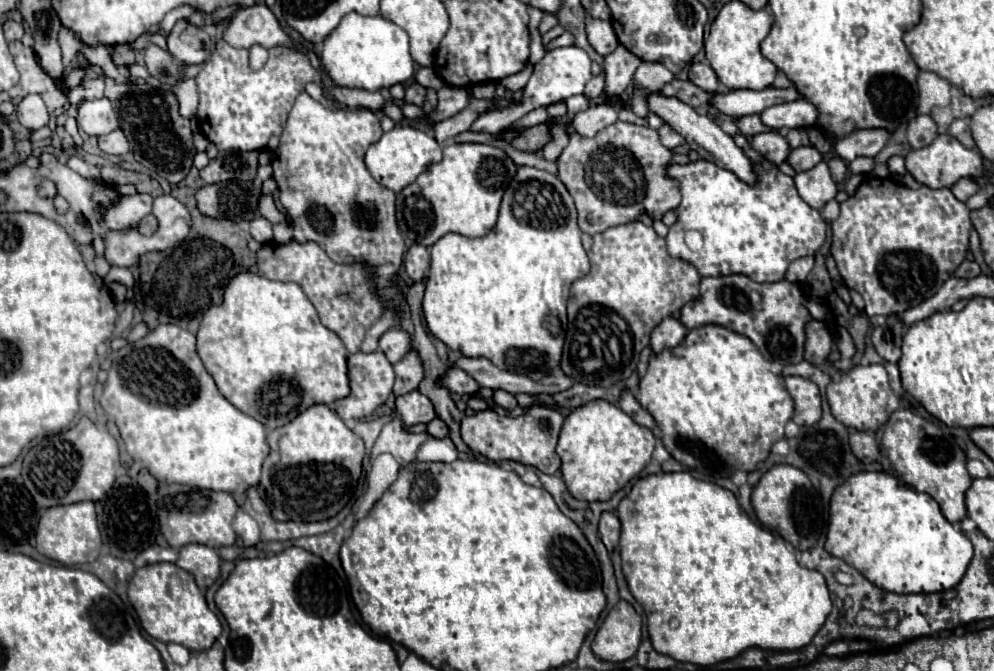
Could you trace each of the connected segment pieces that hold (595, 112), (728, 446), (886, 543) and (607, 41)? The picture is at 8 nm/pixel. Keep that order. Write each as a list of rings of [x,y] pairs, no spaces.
[[[596,104],[584,112],[578,112],[572,120],[572,128],[582,136],[594,136],[602,128],[614,124],[618,120],[618,112],[608,104]]]
[[[708,324],[708,326],[700,326],[700,328],[694,328],[686,334],[686,338],[674,346],[674,348],[668,348],[660,354],[654,354],[650,358],[650,364],[648,364],[648,372],[646,376],[640,380],[640,390],[638,390],[638,402],[652,414],[658,430],[660,430],[660,438],[666,446],[666,450],[684,466],[696,466],[696,468],[690,468],[690,470],[696,470],[700,474],[714,474],[714,476],[728,476],[730,472],[734,470],[742,470],[742,472],[752,472],[760,462],[764,462],[770,454],[770,448],[774,442],[782,440],[784,438],[784,426],[786,422],[792,418],[794,414],[794,400],[792,396],[788,394],[788,390],[784,388],[782,384],[782,378],[772,374],[770,372],[770,362],[764,360],[764,356],[760,356],[758,348],[746,338],[746,336],[736,336],[736,332],[728,330],[728,328],[720,328],[720,326],[714,326],[714,324]]]
[[[860,472],[834,490],[830,500],[826,552],[854,566],[878,588],[898,594],[930,594],[952,590],[964,578],[974,556],[970,540],[960,530],[954,530],[954,526],[942,516],[934,498],[924,492],[916,492],[886,472]]]
[[[588,18],[588,20],[586,20],[586,32],[588,32],[588,42],[590,42],[590,46],[592,46],[600,56],[608,56],[610,52],[616,50],[618,40],[616,40],[614,28],[612,28],[610,22]]]

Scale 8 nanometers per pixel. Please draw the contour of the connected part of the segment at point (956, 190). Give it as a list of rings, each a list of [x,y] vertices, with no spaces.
[[[958,180],[954,186],[952,186],[952,194],[960,200],[960,202],[966,202],[972,194],[978,192],[978,182],[976,180]]]

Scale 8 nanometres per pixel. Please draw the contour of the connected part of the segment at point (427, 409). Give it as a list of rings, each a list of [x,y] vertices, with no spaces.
[[[412,390],[396,398],[396,412],[404,424],[420,424],[420,422],[426,424],[436,418],[432,402],[418,390]]]

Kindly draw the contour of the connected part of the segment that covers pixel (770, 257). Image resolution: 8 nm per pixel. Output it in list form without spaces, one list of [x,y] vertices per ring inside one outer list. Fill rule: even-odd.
[[[708,160],[690,162],[686,166],[672,164],[668,174],[680,180],[682,202],[676,208],[678,220],[670,226],[666,236],[670,256],[694,264],[700,276],[744,274],[756,282],[778,282],[794,260],[814,256],[826,242],[828,224],[818,210],[810,208],[798,196],[790,176],[782,174],[770,162],[762,166],[760,184],[748,186],[732,172]],[[688,230],[696,230],[704,238],[702,248],[696,252],[686,246]]]

